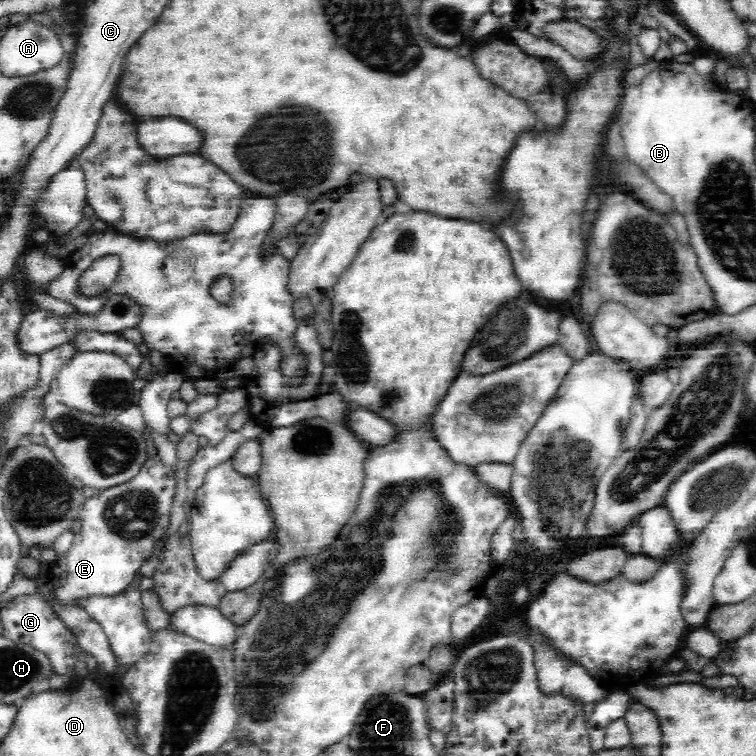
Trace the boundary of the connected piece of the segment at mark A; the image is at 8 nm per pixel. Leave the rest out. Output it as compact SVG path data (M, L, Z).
M22 22L6 31L6 74L34 74L49 69L61 61L63 52L55 28Z

